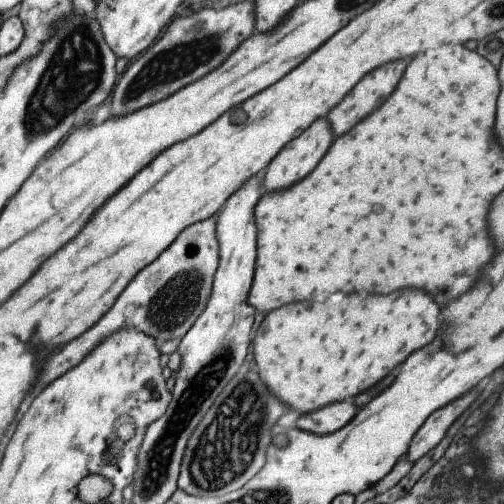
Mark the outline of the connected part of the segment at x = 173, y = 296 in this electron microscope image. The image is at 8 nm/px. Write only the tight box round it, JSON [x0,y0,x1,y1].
[35,216,218,386]

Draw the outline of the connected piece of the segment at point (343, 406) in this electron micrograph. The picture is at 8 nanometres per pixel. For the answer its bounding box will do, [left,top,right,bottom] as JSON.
[295,400,355,434]

